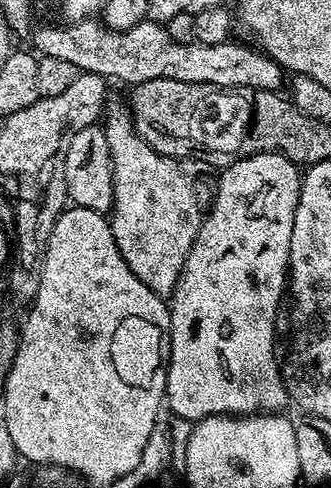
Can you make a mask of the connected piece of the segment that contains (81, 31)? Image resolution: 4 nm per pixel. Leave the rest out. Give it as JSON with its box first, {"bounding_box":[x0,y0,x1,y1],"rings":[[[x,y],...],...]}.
{"bounding_box":[31,19,285,90],"rings":[[[84,19],[62,23],[63,25],[43,25],[31,41],[34,52],[44,57],[65,59],[73,63],[80,73],[96,73],[108,79],[116,77],[124,81],[127,87],[134,87],[145,83],[149,79],[181,79],[181,83],[209,83],[217,87],[253,87],[254,89],[282,90],[285,85],[285,71],[272,57],[260,51],[258,48],[238,45],[235,39],[228,39],[216,45],[200,45],[195,41],[177,43],[167,34],[166,28],[160,22],[153,20],[137,23],[137,27],[129,27],[127,31],[113,31],[99,19]]]}

